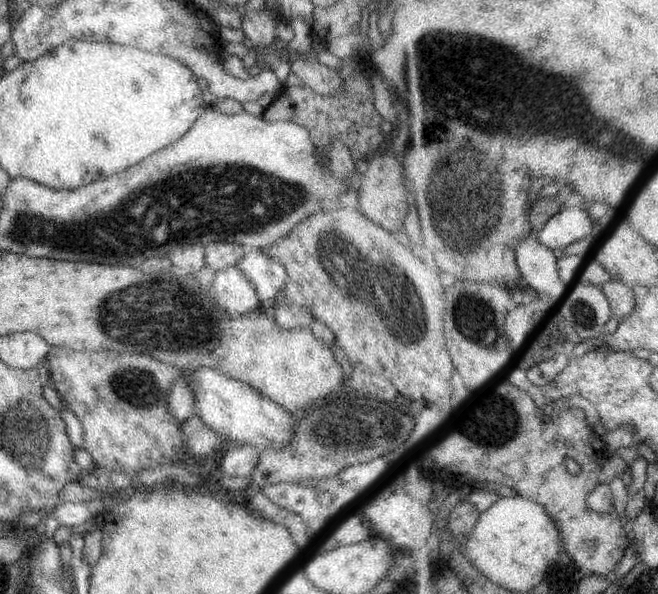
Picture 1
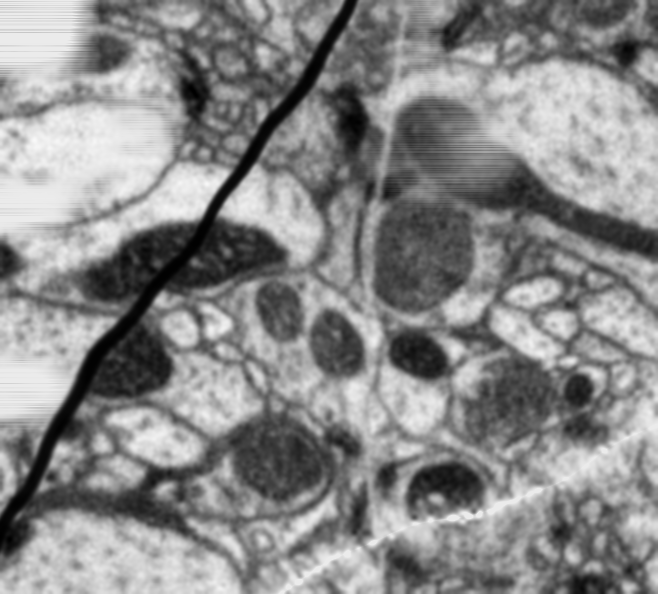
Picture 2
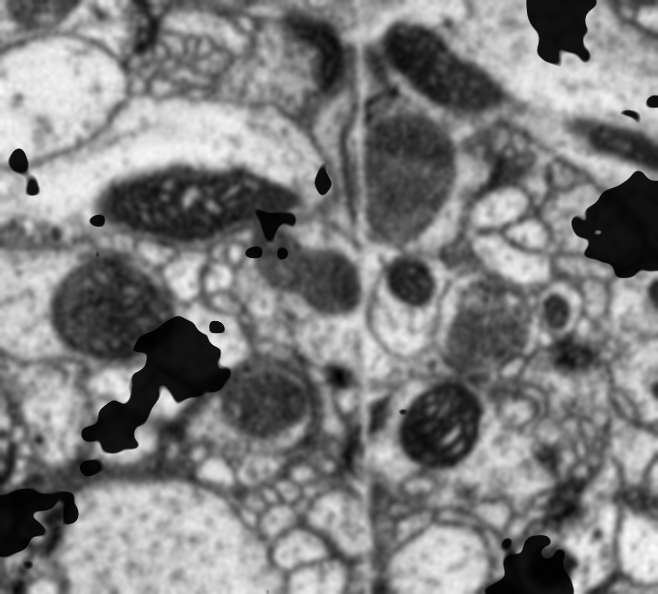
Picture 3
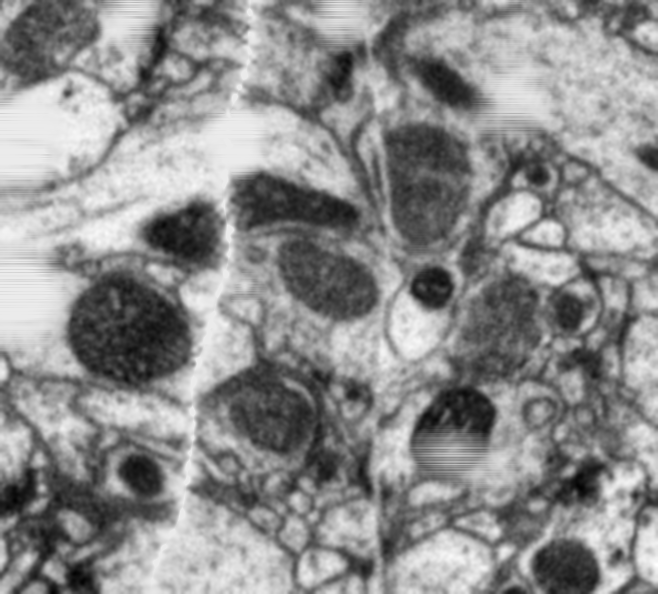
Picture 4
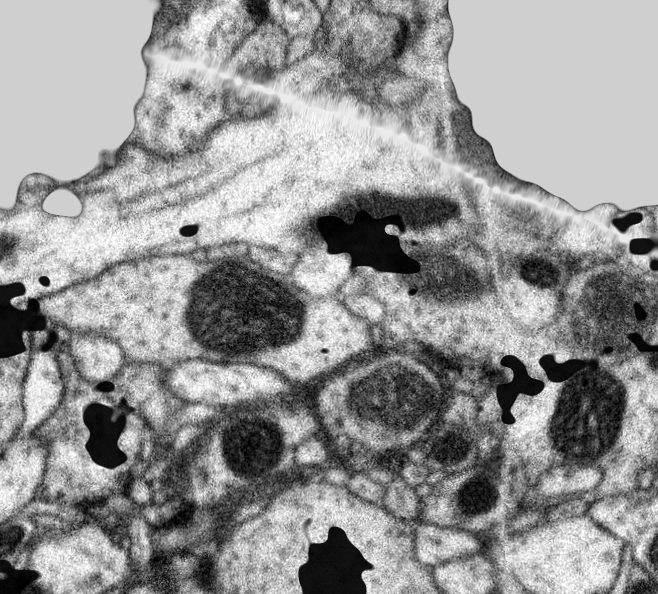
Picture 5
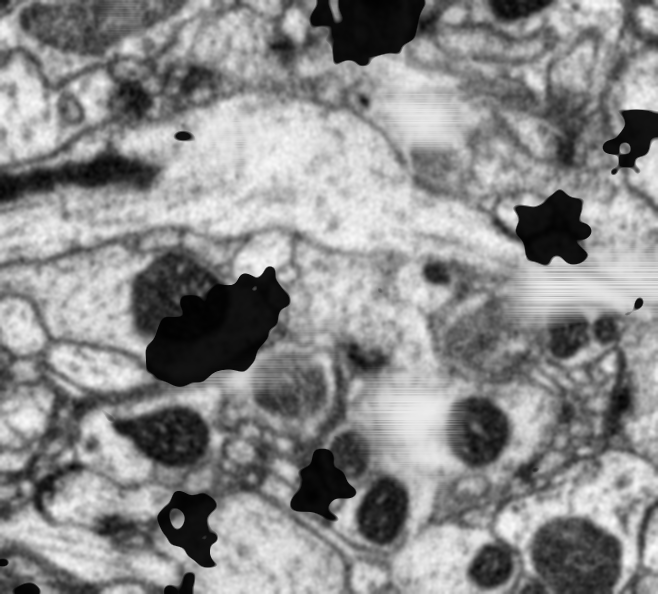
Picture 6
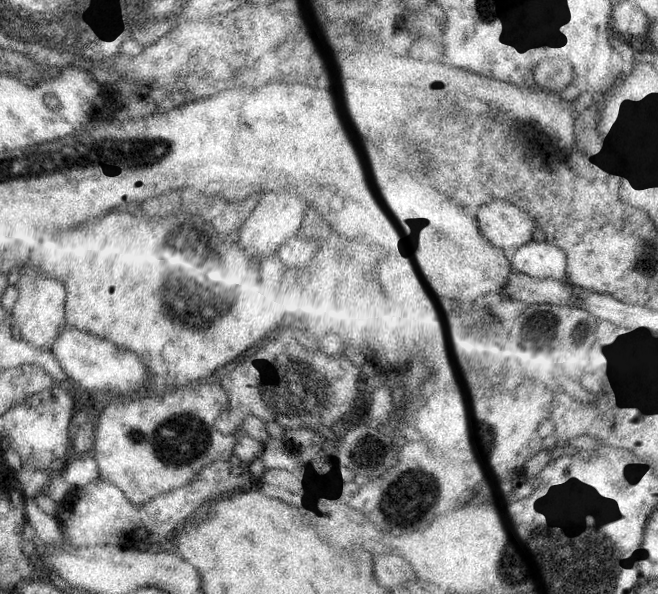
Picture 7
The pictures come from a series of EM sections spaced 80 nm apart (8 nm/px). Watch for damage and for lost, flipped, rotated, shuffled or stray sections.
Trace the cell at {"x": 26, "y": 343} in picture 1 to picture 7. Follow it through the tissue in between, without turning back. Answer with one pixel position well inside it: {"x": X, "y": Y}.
{"x": 38, "y": 307}

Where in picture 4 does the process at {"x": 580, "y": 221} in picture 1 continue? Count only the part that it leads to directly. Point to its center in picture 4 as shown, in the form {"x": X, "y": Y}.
{"x": 507, "y": 218}

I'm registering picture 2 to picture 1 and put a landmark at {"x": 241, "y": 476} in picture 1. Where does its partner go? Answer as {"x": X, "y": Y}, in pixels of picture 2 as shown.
{"x": 172, "y": 503}

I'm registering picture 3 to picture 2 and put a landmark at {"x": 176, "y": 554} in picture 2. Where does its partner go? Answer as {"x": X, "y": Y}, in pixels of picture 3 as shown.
{"x": 184, "y": 504}

